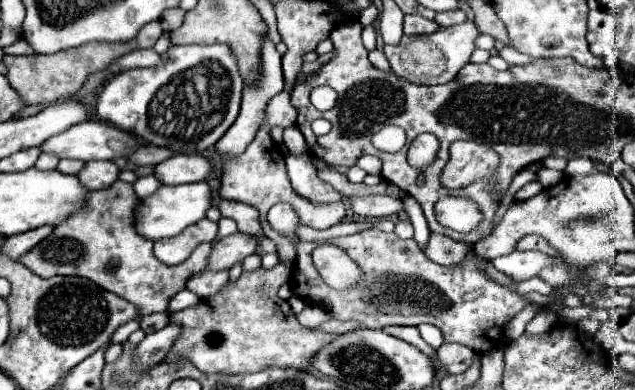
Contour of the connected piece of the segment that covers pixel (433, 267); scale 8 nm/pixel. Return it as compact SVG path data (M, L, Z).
M378 229L360 231L350 237L332 239L342 247L360 269L366 271L362 283L348 291L336 291L328 287L312 263L314 243L298 241L298 257L292 271L292 287L298 297L320 303L340 321L360 321L368 329L382 329L386 325L420 325L430 323L442 331L444 343L460 343L476 353L488 353L502 339L502 331L508 319L518 315L530 305L522 295L510 291L490 279L478 267L484 267L484 259L468 255L458 267L442 267L432 263L414 239L402 241L394 233Z

